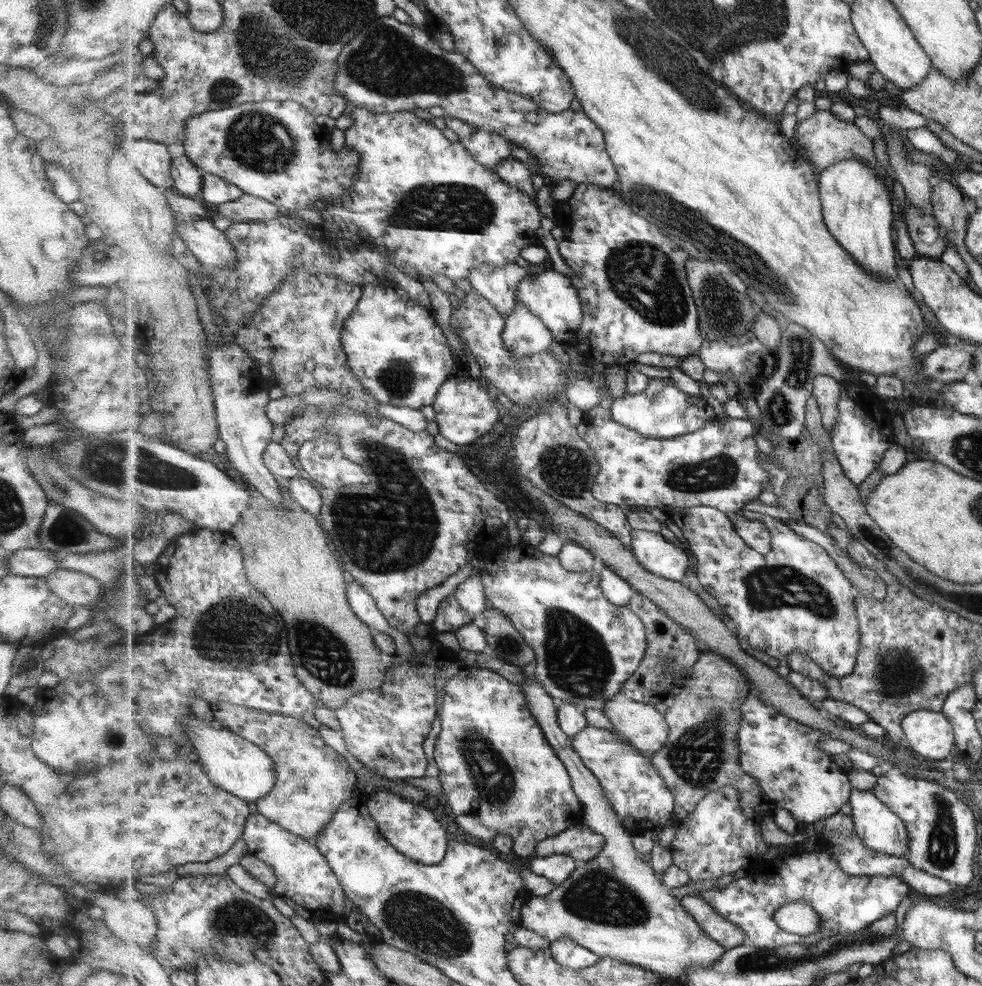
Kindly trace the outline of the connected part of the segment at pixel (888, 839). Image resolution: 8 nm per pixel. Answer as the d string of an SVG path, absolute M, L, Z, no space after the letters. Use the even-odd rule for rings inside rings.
M855 788L850 796L852 811L850 815L855 823L855 830L867 844L867 847L874 849L877 853L907 858L909 856L909 835L905 821L893 812L879 797L869 790L857 790Z

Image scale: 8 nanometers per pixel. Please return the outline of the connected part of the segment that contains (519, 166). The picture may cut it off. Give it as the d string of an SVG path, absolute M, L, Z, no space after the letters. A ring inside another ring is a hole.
M511 156L500 161L499 166L495 168L495 172L503 182L522 190L537 202L537 189L534 187L532 177L534 169L529 164Z

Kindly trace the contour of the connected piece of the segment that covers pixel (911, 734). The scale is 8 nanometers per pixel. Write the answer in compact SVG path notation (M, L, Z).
M917 710L902 721L902 728L913 752L925 759L945 760L956 747L954 725L942 712Z

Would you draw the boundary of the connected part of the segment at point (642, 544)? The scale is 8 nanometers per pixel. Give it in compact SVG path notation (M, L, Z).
M633 530L631 549L649 572L669 580L684 581L689 566L692 566L689 553L665 540L658 532Z

